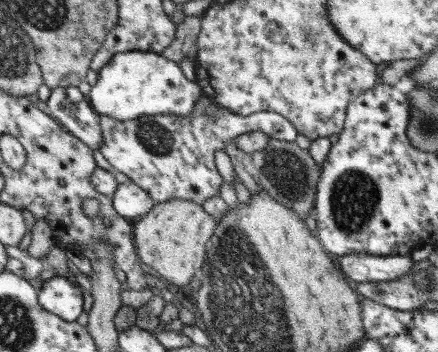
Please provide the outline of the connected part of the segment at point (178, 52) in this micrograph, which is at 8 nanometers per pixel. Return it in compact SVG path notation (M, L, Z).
M186 17L183 23L176 26L176 38L174 43L161 54L164 58L176 62L178 65L182 60L193 61L196 63L198 56L198 40L202 31L200 17Z

